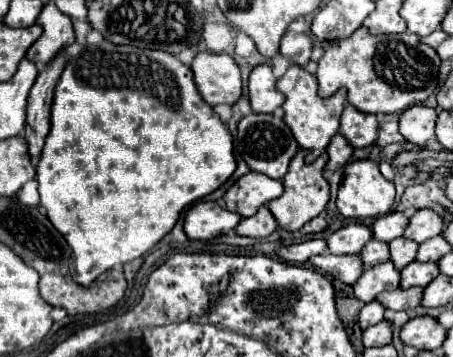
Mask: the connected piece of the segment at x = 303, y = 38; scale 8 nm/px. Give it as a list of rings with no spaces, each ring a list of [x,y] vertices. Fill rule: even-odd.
[[[286,32],[280,44],[280,54],[296,62],[298,66],[306,66],[312,56],[312,38],[308,34]]]

